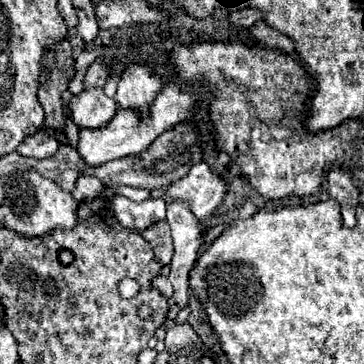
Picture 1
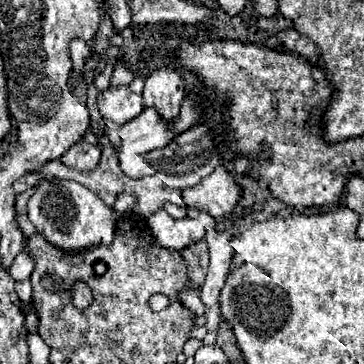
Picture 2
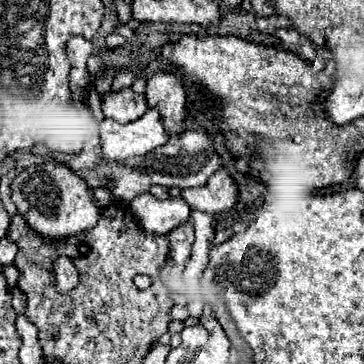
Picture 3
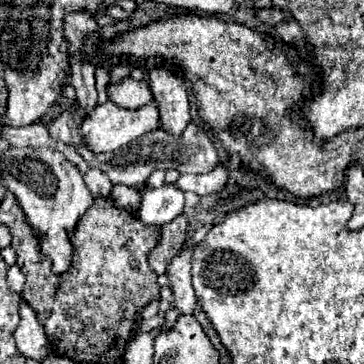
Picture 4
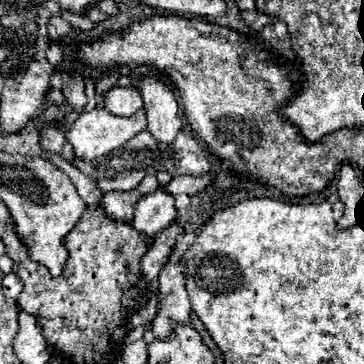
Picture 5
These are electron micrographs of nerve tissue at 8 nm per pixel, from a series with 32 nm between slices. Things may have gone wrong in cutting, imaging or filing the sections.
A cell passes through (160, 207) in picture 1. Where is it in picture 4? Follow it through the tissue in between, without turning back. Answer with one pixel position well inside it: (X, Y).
(160, 207)

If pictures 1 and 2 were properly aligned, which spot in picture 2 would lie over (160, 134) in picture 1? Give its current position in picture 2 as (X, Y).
(184, 133)

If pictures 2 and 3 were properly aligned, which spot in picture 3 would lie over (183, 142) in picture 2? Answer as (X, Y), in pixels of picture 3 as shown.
(186, 141)

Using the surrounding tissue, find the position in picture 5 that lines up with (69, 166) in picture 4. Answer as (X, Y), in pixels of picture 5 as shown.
(61, 173)

